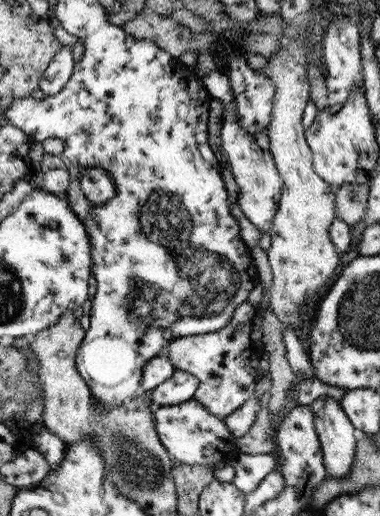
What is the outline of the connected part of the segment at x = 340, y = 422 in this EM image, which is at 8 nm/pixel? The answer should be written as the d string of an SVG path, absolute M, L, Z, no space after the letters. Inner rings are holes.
M320 398L310 404L314 414L327 476L344 480L350 474L358 433L334 398Z

